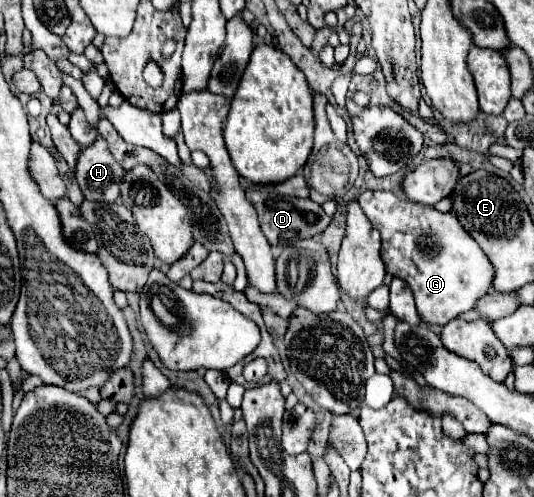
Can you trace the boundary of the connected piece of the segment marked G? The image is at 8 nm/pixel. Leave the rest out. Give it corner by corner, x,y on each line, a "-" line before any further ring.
365,191
357,201
373,227
381,233
387,271
413,289
423,323
449,323
461,313
471,311
493,287
495,269
489,257
463,229
455,213
441,213
435,207
413,203
391,191

